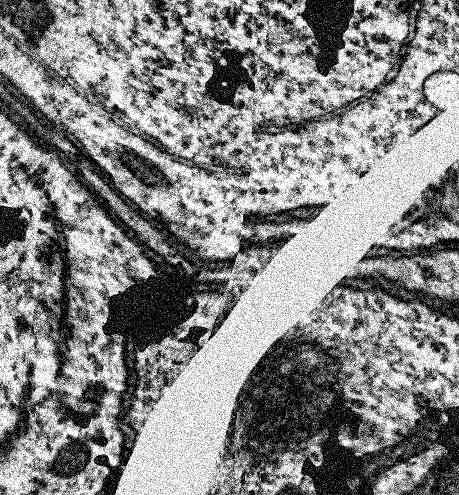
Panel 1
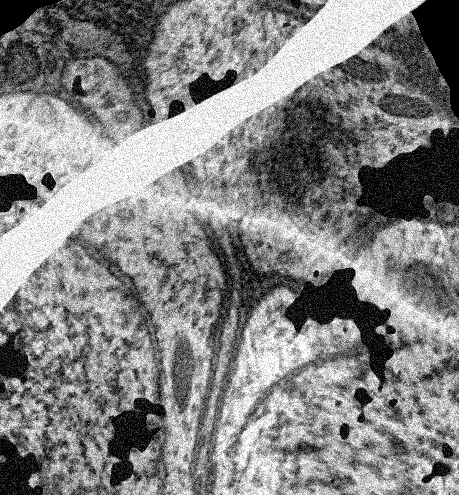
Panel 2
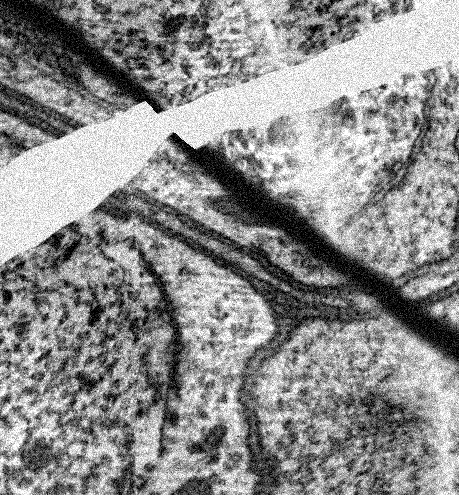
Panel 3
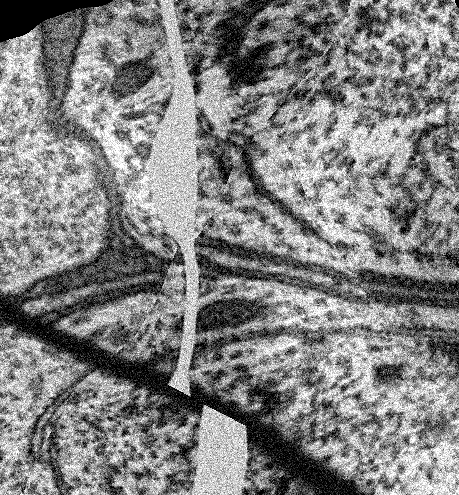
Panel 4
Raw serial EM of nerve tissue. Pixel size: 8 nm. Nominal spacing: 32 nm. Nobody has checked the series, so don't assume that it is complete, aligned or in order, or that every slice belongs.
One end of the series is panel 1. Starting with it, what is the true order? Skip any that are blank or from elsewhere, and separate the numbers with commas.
1, 2, 3, 4

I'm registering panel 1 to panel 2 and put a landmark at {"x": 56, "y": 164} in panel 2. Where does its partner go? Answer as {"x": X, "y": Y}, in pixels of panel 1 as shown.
{"x": 366, "y": 141}

